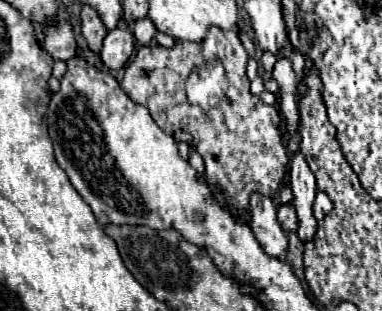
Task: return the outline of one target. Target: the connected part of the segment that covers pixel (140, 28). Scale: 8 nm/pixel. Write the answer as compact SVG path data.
M145 17L141 21L135 21L135 23L129 23L129 29L133 31L139 45L149 45L151 39L155 37L155 33L157 33L157 29L155 29L155 25L149 17Z

